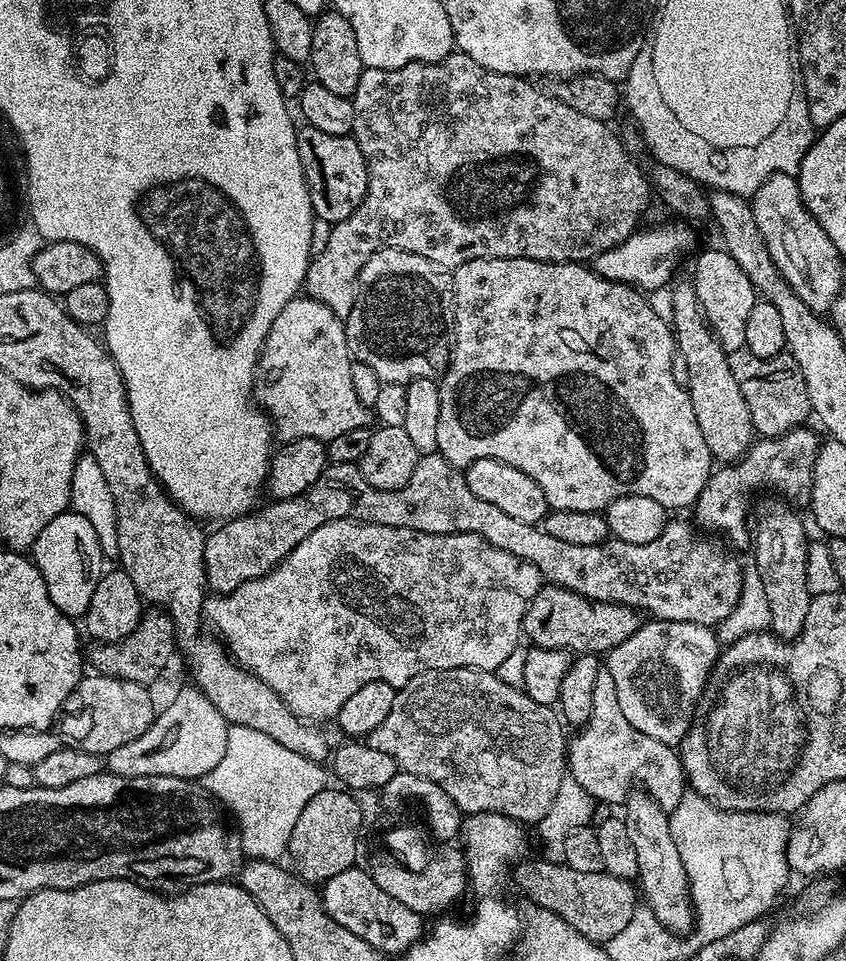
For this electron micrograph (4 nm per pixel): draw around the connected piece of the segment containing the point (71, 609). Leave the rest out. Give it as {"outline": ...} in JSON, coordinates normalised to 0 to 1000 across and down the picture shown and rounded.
{"outline":[[[87,532],[69,535],[60,543],[54,543],[50,556],[40,560],[35,571],[35,582],[50,597],[59,626],[73,635],[73,639],[97,643],[111,622],[111,613],[125,594],[125,580],[116,564],[116,556],[97,535]]]}

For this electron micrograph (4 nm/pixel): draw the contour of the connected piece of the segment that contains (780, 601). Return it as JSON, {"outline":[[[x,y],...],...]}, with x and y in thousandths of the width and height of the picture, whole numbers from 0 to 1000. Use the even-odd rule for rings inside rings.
{"outline":[[[921,519],[898,529],[898,542],[891,545],[891,570],[894,588],[891,594],[898,599],[903,624],[910,633],[911,661],[940,664],[946,661],[957,635],[961,619],[955,614],[955,567],[957,558],[950,555],[950,545],[941,533],[935,533]]]}

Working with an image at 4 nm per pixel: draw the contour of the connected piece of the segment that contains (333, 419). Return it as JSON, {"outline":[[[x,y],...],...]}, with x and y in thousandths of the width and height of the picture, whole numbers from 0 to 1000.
{"outline":[[[351,306],[343,314],[338,314],[338,318],[333,318],[333,327],[324,331],[319,348],[314,348],[307,374],[303,376],[300,392],[301,419],[314,430],[325,453],[336,460],[358,454],[387,460],[414,447],[436,444],[437,427],[423,418],[423,410],[418,410],[418,401],[414,394],[417,378],[411,367],[407,334],[397,330],[390,318],[363,306]]]}

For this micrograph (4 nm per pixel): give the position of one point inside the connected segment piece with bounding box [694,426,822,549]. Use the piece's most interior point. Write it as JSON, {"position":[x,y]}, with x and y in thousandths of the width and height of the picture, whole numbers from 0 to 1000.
{"position":[929,481]}

